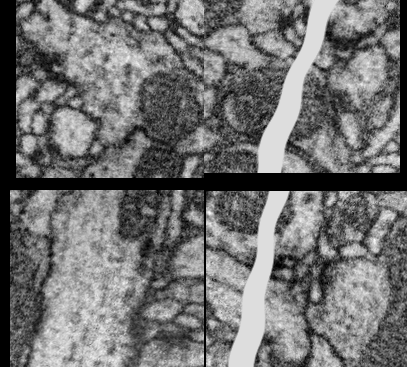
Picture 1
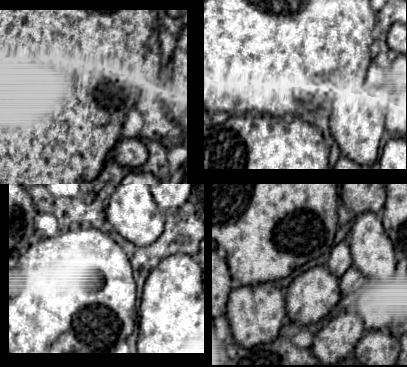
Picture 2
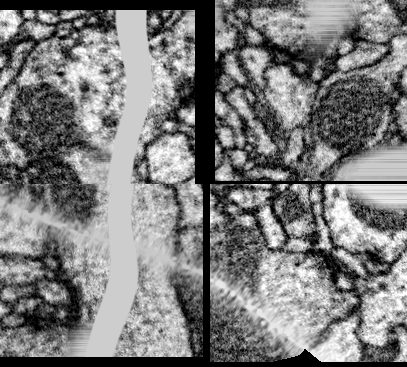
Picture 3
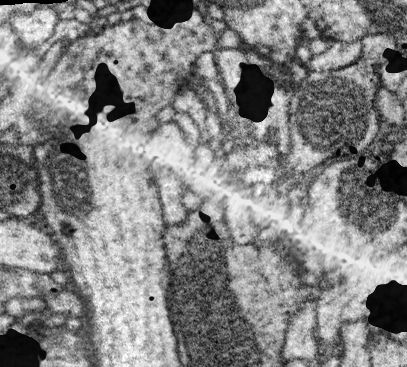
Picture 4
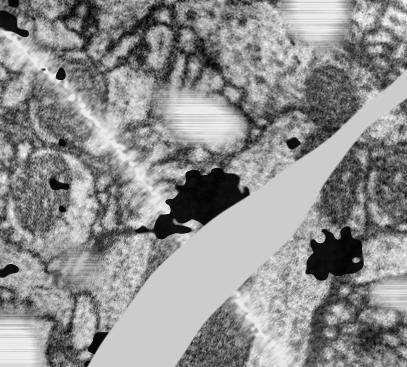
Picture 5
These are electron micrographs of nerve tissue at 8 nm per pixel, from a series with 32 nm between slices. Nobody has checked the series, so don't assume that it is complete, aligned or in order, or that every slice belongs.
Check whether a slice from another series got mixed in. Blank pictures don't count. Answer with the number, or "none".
2

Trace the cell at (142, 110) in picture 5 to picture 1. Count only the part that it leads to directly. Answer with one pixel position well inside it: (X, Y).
(368, 70)

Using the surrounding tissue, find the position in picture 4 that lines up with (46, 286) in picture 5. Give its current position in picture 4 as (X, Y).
(351, 283)

